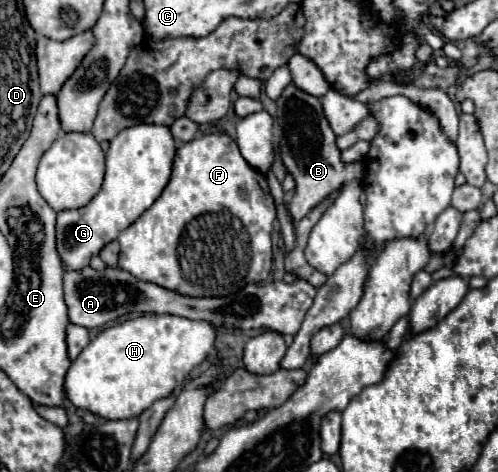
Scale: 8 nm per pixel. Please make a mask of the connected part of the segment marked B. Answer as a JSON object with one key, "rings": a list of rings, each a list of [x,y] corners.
{"rings":[[[294,84],[286,86],[282,96],[276,102],[278,106],[278,130],[280,130],[280,158],[288,174],[294,176],[296,194],[288,206],[294,220],[302,220],[314,206],[326,200],[342,184],[352,180],[362,180],[362,164],[346,164],[340,158],[336,146],[336,134],[328,126],[328,120],[322,112],[322,102],[316,96],[310,96],[298,90]]]}

